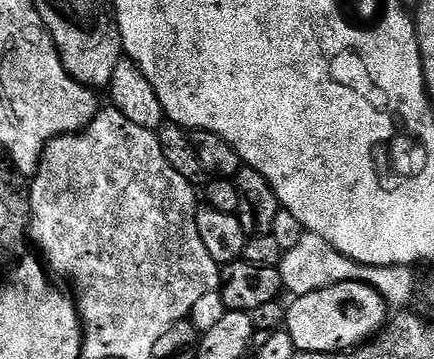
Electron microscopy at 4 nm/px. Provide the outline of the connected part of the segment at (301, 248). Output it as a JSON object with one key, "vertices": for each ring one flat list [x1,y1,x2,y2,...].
{"vertices":[[303,232,300,243,296,243,296,247,283,252,282,262,278,265,278,270,282,276,283,290,294,297,303,297,312,291,320,291,324,287,332,287,336,283,363,281,365,285,375,289,386,301,387,306,390,307,394,307,394,305,402,305,398,307,409,306,413,299,414,284,416,282,415,270,409,265,365,265,364,263,356,263,352,259,348,259,340,251,336,251,336,247,332,247,332,243,320,239,320,235,307,232]]}

